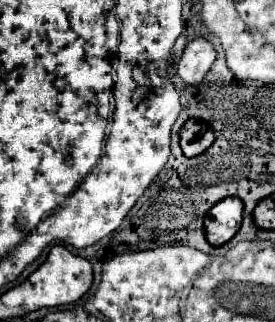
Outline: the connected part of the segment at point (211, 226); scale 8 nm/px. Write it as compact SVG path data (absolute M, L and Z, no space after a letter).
M225 198L217 202L205 216L205 236L211 246L223 246L229 242L243 220L243 202L239 198Z

